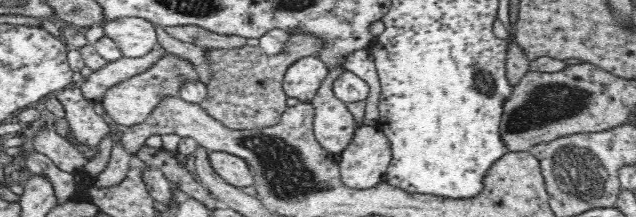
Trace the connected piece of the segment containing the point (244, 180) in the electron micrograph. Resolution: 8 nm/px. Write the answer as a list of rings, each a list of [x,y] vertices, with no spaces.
[[[224,151],[209,152],[211,167],[229,184],[236,188],[254,185],[254,177],[247,162]]]

